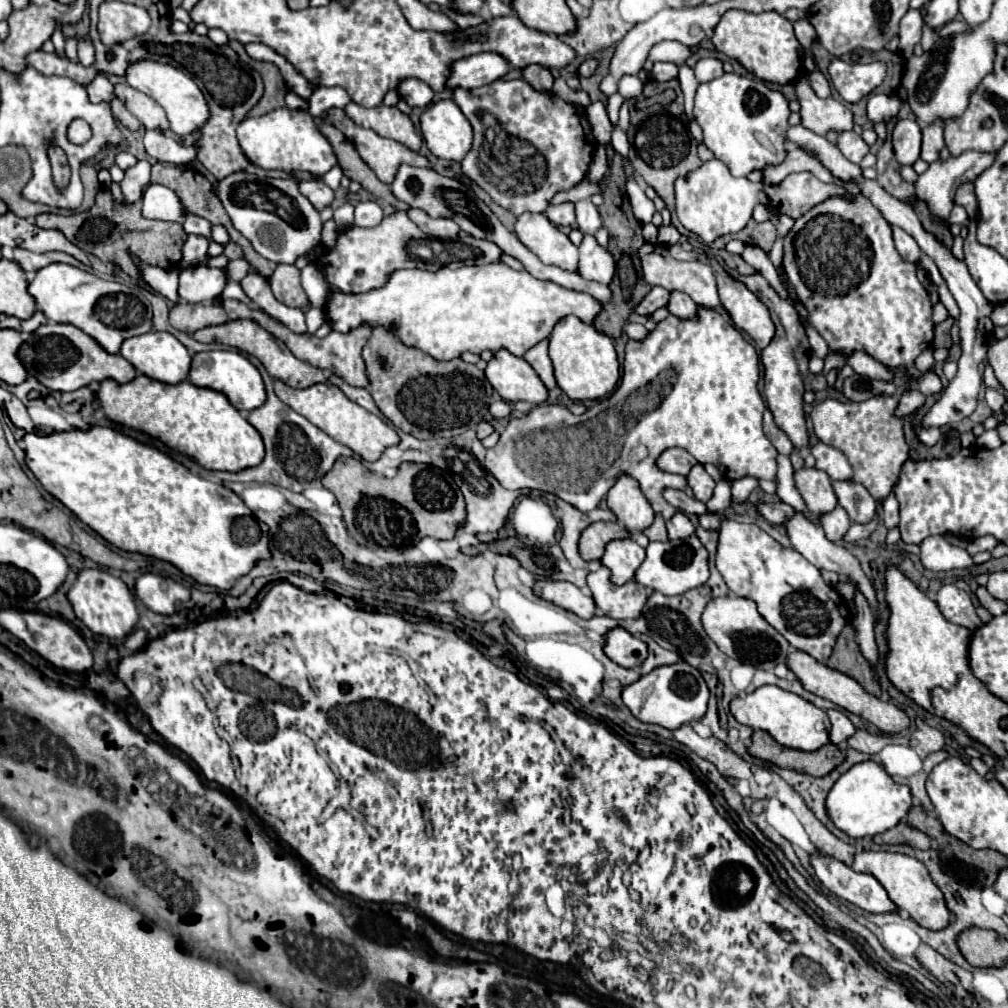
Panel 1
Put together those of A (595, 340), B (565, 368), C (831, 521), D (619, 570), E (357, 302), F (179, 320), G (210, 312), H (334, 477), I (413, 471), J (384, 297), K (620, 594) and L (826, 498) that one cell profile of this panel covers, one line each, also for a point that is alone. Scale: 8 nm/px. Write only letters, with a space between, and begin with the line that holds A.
A B
C
D
E J
F G
H I
K
L

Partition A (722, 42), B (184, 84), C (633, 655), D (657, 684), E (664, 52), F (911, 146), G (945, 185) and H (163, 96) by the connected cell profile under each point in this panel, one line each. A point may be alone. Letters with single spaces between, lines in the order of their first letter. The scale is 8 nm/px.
A
B H
C
D
E
F
G

